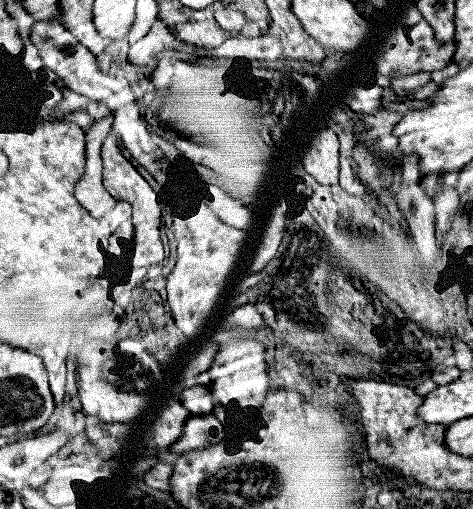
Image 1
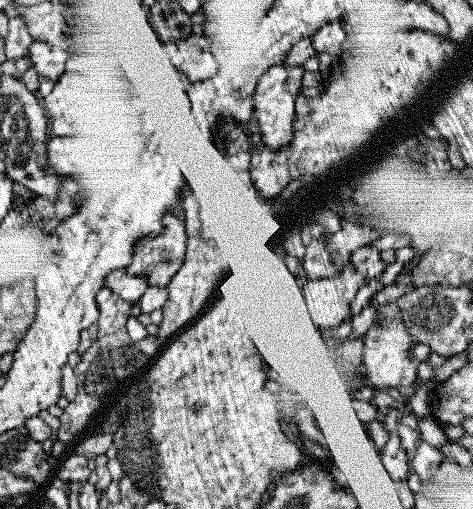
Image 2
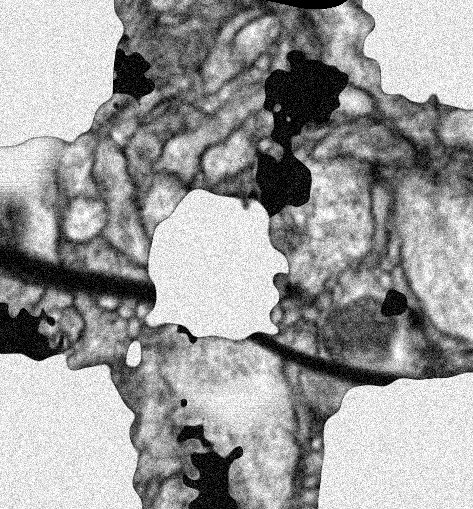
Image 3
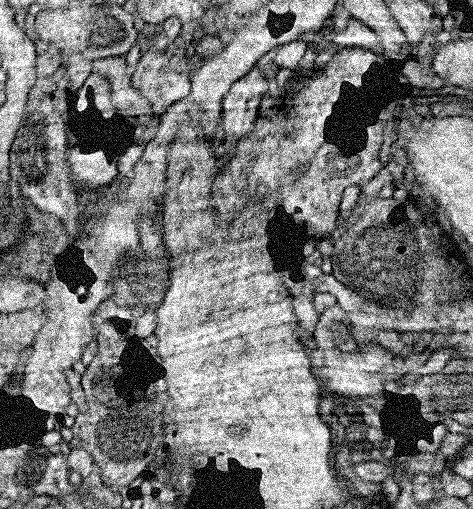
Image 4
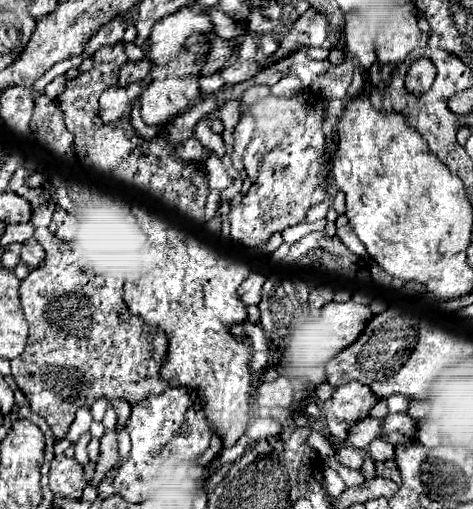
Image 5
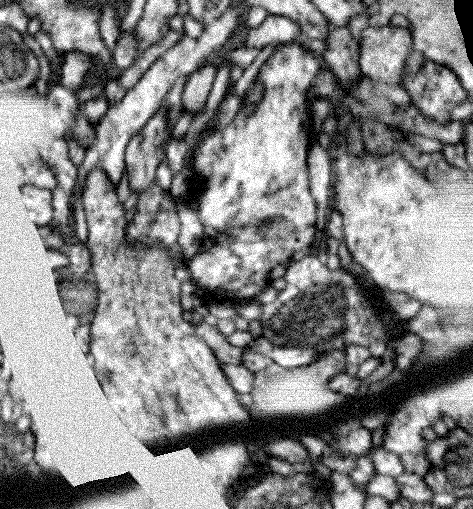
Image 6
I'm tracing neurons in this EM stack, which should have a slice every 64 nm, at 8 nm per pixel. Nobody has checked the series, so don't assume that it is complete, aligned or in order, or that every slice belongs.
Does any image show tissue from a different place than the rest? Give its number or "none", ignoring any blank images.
1

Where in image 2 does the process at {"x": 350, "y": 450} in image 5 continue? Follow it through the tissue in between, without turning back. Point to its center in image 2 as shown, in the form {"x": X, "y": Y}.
{"x": 409, "y": 437}

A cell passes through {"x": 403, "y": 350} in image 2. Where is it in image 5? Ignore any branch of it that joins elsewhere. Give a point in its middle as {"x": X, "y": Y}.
{"x": 350, "y": 404}

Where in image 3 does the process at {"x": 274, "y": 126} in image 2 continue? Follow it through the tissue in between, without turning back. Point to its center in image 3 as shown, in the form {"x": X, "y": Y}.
{"x": 240, "y": 151}

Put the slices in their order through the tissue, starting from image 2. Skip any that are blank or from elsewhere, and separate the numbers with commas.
2, 4, 6, 3, 5

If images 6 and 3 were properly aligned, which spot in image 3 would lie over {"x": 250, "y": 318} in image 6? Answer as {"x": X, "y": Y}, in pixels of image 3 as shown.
{"x": 311, "y": 322}

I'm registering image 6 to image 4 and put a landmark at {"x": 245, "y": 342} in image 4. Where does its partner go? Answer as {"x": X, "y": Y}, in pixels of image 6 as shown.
{"x": 177, "y": 392}

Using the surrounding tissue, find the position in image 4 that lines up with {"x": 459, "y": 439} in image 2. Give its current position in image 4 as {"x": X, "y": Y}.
{"x": 469, "y": 495}

